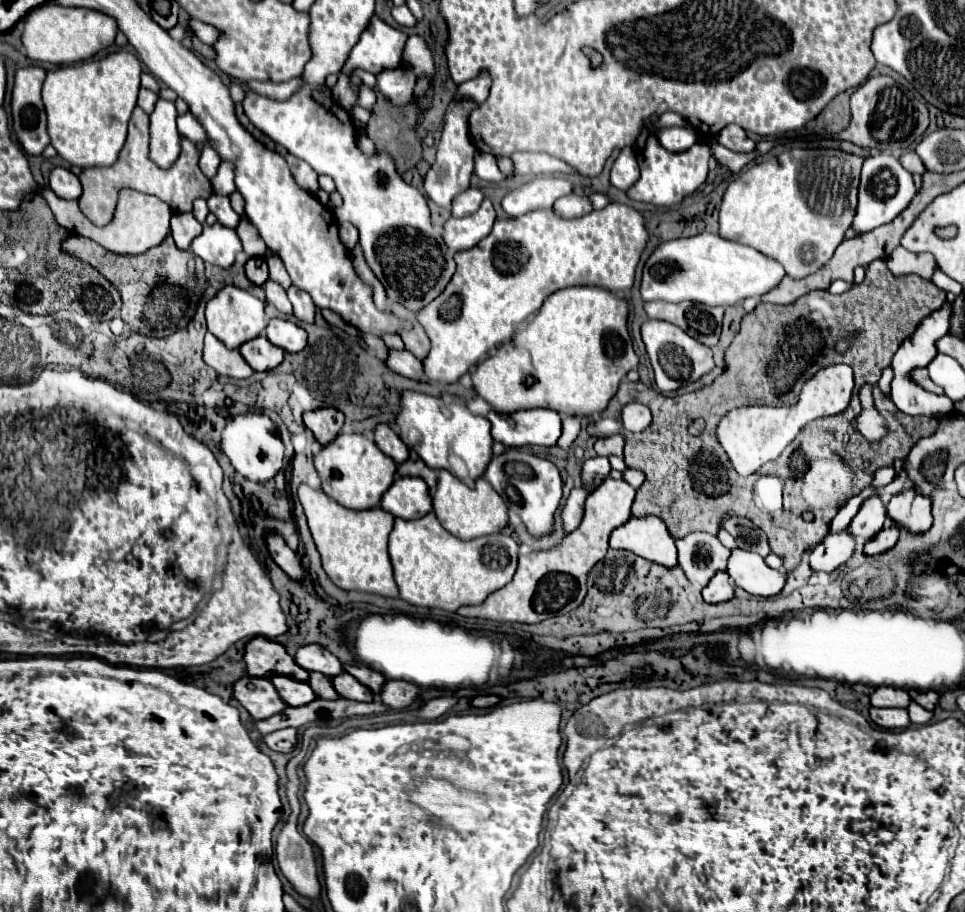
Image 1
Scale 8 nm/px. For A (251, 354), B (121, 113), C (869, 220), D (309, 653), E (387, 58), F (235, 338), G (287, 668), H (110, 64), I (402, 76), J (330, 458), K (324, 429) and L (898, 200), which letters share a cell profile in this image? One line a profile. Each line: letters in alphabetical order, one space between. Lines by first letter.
A
B H
C L
D
E
F
G
I
J
K

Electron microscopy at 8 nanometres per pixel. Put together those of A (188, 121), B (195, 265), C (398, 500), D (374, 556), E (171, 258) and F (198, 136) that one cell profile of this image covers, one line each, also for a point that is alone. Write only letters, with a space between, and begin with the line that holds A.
A F
B E
C
D

